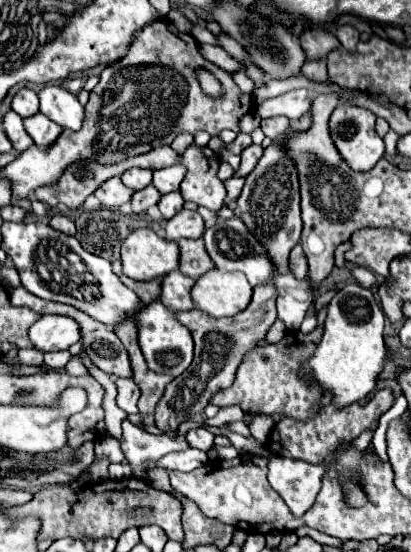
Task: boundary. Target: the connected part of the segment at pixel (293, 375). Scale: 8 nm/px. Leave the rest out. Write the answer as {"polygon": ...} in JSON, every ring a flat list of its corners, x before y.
{"polygon":[[321,325,305,335,301,331,287,331,287,335,279,343,263,345,247,353,243,363,237,369,235,383,223,391,219,391,211,403,217,407,239,405,247,415,285,415,291,419,307,421,315,417,321,409,323,393,319,389,311,389,311,385,303,385,299,381,299,361,307,361,311,353,315,353,315,345,321,339]]}

